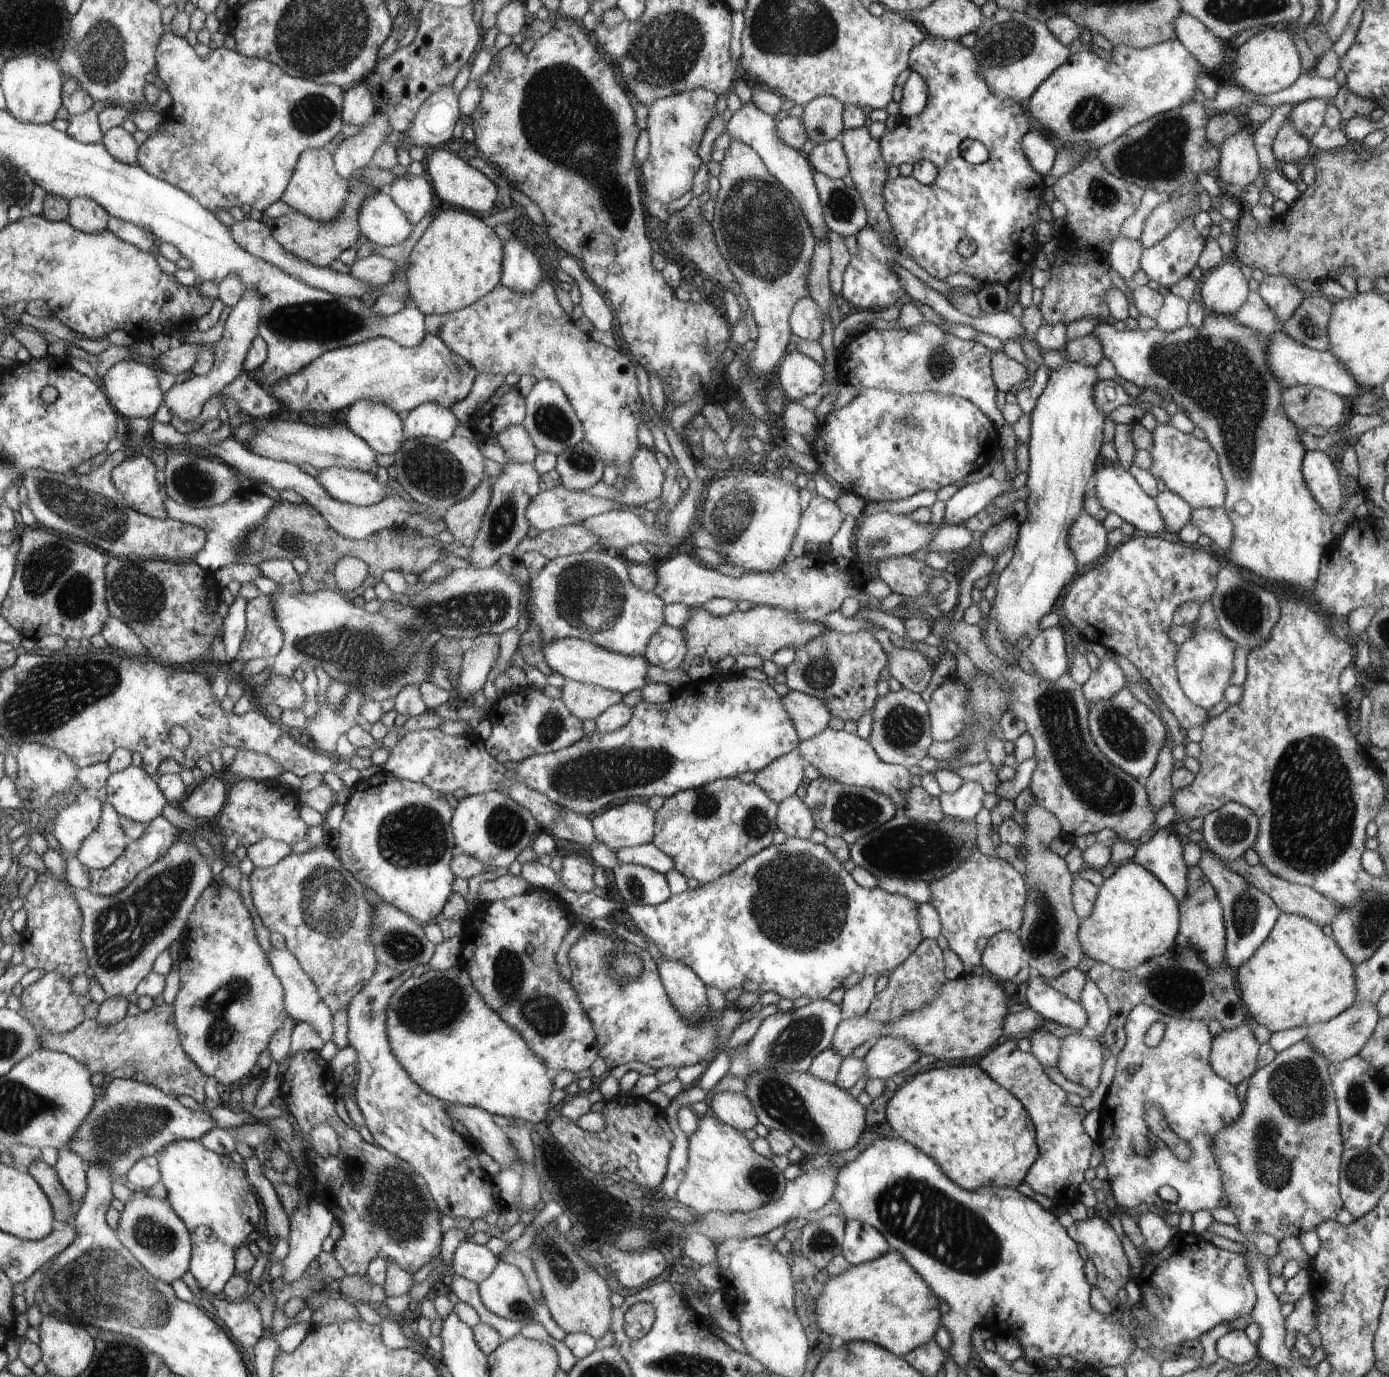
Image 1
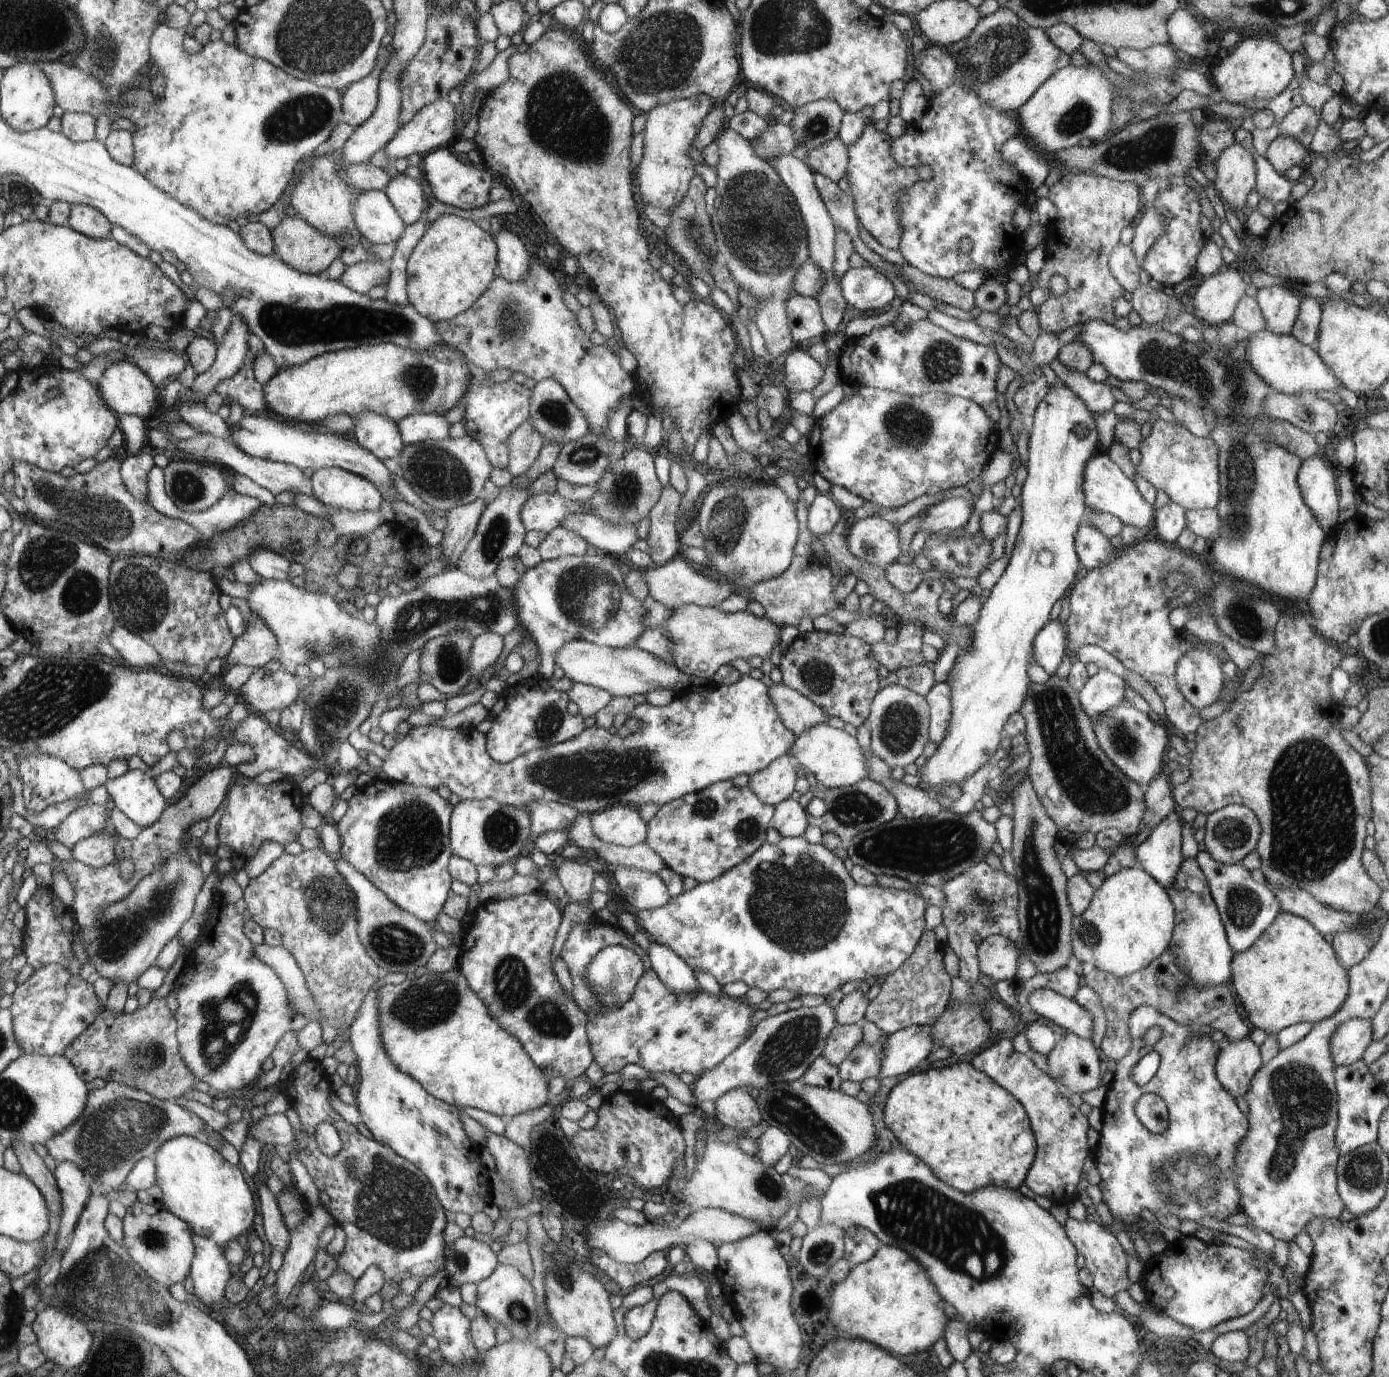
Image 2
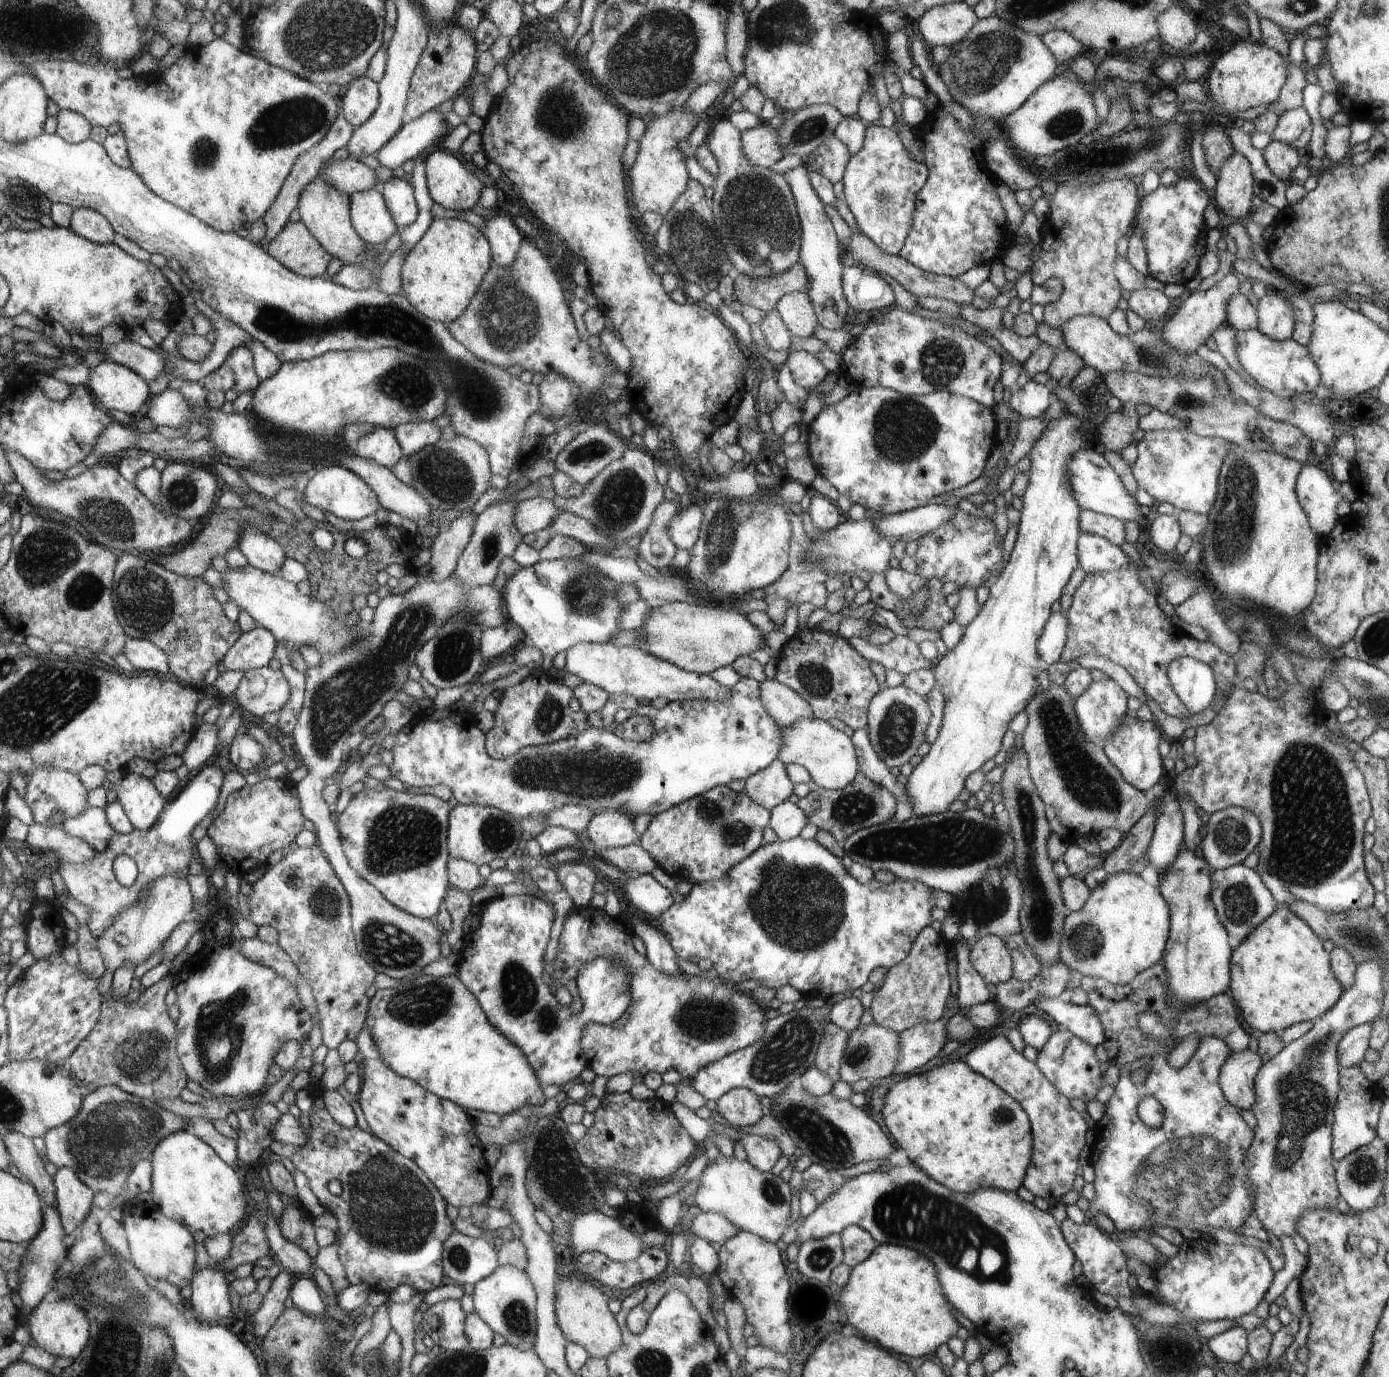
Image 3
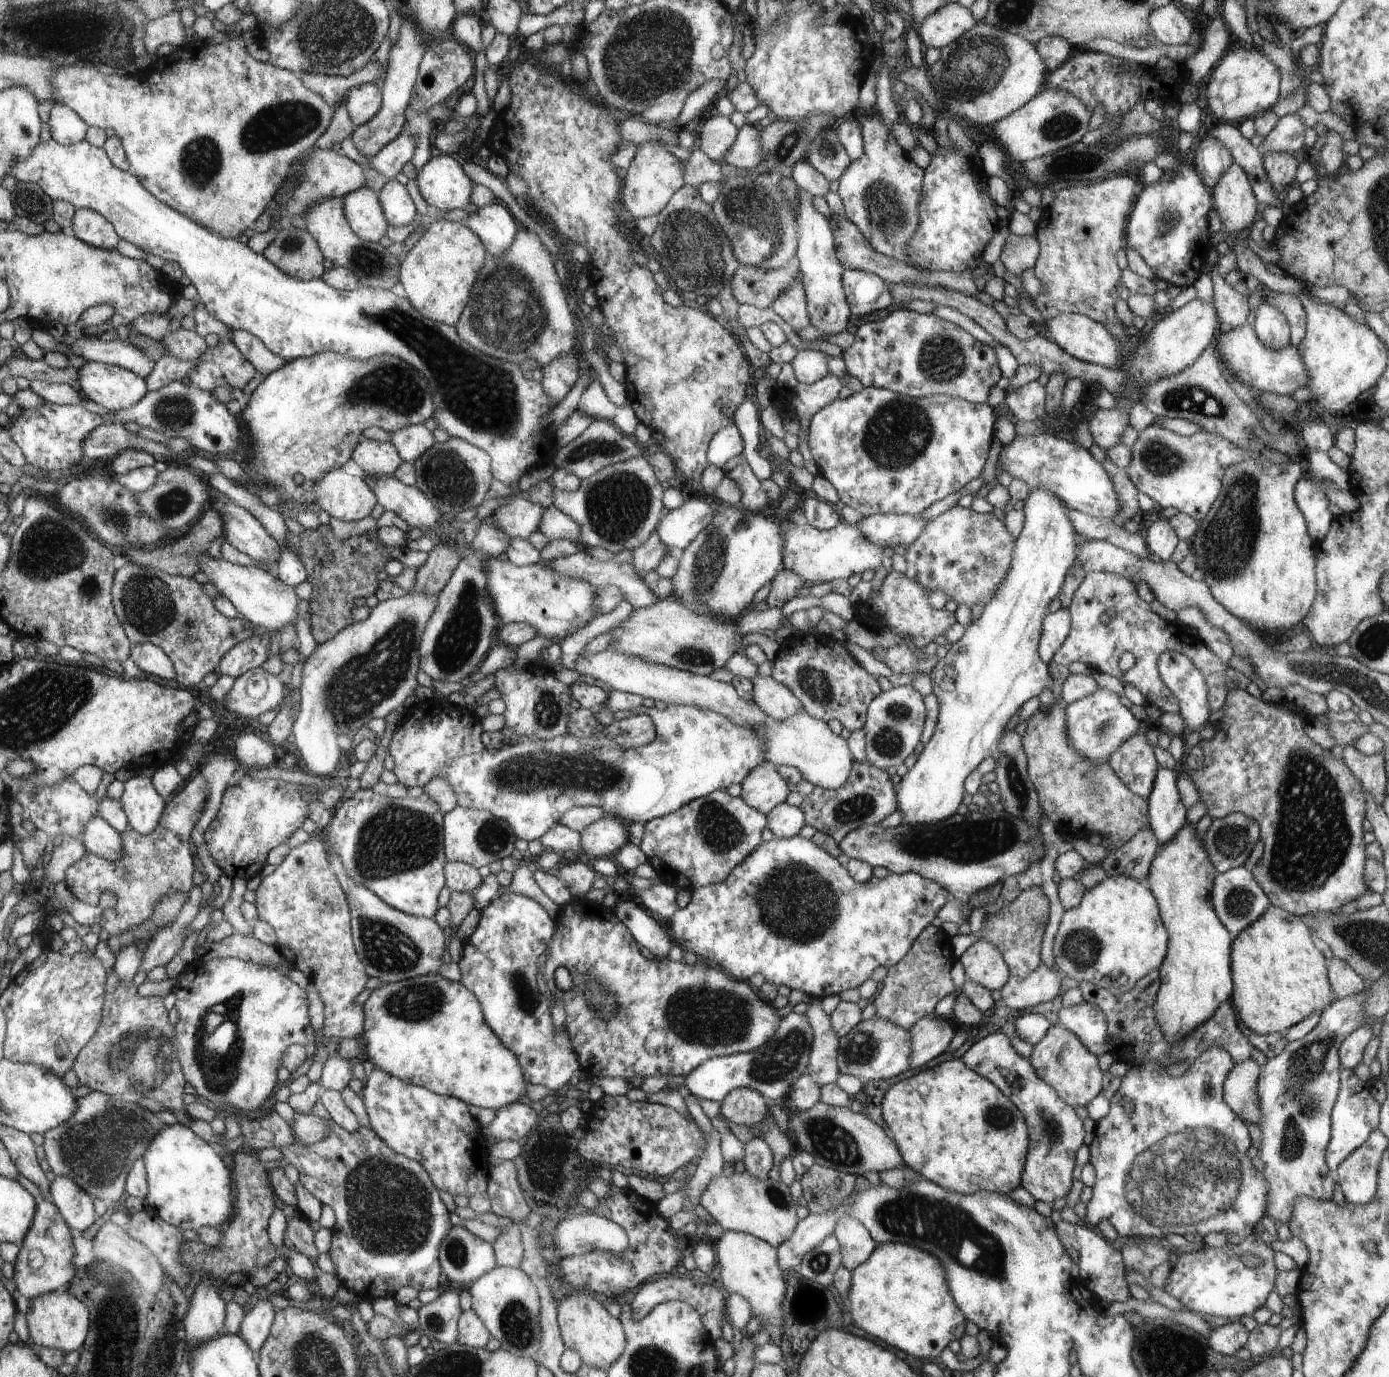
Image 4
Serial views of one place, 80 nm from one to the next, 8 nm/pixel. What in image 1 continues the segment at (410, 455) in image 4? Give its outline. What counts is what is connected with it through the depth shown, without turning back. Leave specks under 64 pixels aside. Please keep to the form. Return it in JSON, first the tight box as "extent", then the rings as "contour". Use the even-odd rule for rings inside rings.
{"extent":[404,402,459,441],"contour":[[[427,402],[404,415],[404,438],[432,437],[445,441],[454,436],[459,424],[450,409]]]}

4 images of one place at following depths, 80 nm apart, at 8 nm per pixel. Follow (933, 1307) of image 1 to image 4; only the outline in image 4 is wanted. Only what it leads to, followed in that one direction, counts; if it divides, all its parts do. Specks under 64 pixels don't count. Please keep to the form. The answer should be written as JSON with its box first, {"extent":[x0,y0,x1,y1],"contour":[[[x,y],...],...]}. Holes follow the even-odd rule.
{"extent":[847,1243,967,1360],"contour":[[[903,1243],[878,1244],[868,1261],[851,1271],[847,1304],[855,1326],[864,1330],[868,1336],[884,1342],[884,1345],[909,1354],[914,1360],[934,1360],[952,1342],[960,1341],[965,1336],[967,1320],[948,1290],[944,1266],[940,1260],[936,1260],[936,1256],[916,1246]]]}

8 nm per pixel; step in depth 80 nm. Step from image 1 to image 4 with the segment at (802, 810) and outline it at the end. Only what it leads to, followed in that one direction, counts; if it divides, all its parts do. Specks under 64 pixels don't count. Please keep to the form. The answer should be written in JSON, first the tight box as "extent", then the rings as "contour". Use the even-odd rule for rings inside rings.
{"extent":[767,802,806,839],"contour":[[[787,802],[776,806],[767,815],[767,828],[778,839],[796,837],[806,824],[806,812]]]}

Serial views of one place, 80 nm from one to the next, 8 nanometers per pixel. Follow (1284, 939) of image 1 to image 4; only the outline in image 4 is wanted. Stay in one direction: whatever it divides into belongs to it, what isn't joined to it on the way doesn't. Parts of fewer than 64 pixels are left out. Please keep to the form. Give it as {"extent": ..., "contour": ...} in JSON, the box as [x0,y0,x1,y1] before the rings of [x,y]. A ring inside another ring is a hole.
{"extent":[1230,905,1336,1035],"contour":[[[1272,905],[1266,910],[1266,914],[1262,914],[1258,921],[1233,940],[1230,967],[1234,989],[1230,998],[1240,1020],[1252,1032],[1260,1035],[1283,1033],[1304,1018],[1312,1016],[1314,1012],[1323,1012],[1335,1001],[1336,992],[1332,990],[1328,980],[1327,959],[1316,948],[1312,935],[1302,917]]]}

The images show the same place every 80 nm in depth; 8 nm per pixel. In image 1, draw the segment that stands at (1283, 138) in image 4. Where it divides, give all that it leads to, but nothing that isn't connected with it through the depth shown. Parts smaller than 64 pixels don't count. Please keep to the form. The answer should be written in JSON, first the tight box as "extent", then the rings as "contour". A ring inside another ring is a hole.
{"extent":[1287,100,1334,140],"contour":[[[1309,100],[1308,102],[1298,103],[1292,109],[1287,120],[1292,123],[1292,126],[1295,126],[1295,129],[1304,138],[1310,140],[1318,132],[1318,129],[1324,126],[1323,120],[1330,101],[1334,100],[1327,102],[1323,100]]]}

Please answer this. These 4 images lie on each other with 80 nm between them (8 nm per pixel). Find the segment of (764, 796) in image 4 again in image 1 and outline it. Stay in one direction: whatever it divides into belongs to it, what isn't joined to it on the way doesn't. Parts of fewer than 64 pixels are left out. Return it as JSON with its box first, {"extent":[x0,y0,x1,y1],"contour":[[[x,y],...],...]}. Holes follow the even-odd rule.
{"extent":[753,748,808,804],"contour":[[[796,748],[771,762],[766,769],[757,772],[753,782],[764,790],[768,798],[780,804],[798,790],[798,786],[802,784],[806,766],[808,764]]]}

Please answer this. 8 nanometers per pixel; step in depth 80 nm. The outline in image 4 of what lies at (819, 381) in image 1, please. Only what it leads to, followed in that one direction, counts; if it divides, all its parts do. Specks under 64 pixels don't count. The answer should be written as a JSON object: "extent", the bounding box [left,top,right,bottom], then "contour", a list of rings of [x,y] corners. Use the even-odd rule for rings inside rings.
{"extent":[791,350,829,385],"contour":[[[818,350],[798,351],[791,361],[794,375],[800,384],[812,385],[829,374],[828,358]]]}

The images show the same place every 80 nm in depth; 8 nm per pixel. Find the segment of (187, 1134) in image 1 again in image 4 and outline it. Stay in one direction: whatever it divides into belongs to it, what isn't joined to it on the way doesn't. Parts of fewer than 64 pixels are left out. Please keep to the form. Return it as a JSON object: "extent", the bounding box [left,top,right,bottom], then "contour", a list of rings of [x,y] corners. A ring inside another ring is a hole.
{"extent":[39,1091,167,1203],"contour":[[[93,1091],[80,1098],[78,1104],[72,1118],[43,1135],[44,1144],[39,1148],[39,1152],[48,1161],[56,1177],[68,1176],[70,1180],[77,1182],[77,1186],[84,1192],[88,1192],[93,1198],[103,1199],[106,1203],[121,1202],[125,1197],[126,1180],[132,1166],[143,1158],[156,1134],[160,1134],[160,1130],[166,1129],[167,1125],[155,1111],[142,1109],[137,1103],[128,1103],[122,1098],[110,1098],[102,1092]]]}

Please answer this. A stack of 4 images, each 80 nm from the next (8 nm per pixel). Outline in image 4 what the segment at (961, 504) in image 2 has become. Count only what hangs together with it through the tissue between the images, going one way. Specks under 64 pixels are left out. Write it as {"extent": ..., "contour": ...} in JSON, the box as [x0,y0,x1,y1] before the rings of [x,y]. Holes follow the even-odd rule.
{"extent":[856,511,930,549],"contour":[[[924,511],[920,514],[874,514],[860,520],[856,526],[860,526],[867,538],[879,543],[884,549],[904,545],[908,547],[930,522],[923,513]]]}

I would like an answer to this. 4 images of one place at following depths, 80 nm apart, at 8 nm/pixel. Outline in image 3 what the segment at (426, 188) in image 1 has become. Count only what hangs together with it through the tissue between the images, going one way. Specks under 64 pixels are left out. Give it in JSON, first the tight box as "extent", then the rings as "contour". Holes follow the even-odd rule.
{"extent":[379,178,419,228],"contour":[[[392,178],[379,187],[399,228],[412,225],[419,217],[415,187],[403,178]]]}

